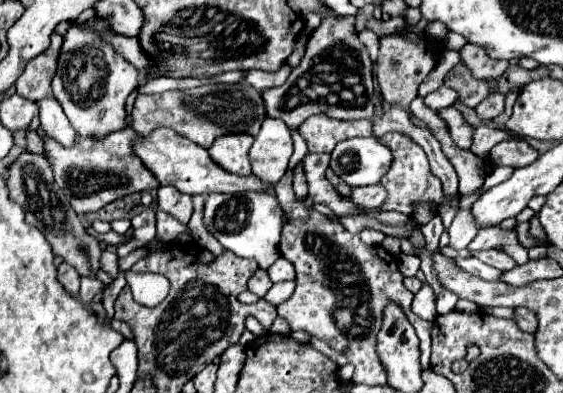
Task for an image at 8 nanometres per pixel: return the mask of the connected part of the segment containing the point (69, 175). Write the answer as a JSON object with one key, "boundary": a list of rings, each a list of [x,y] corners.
{"boundary":[[[131,128],[109,132],[105,138],[77,136],[71,148],[61,146],[49,136],[43,136],[43,156],[53,168],[55,184],[63,190],[65,198],[69,200],[73,210],[77,210],[77,214],[97,212],[117,198],[133,192],[147,192],[159,186],[155,176],[131,150],[131,142],[135,140],[135,136],[135,130]]]}

